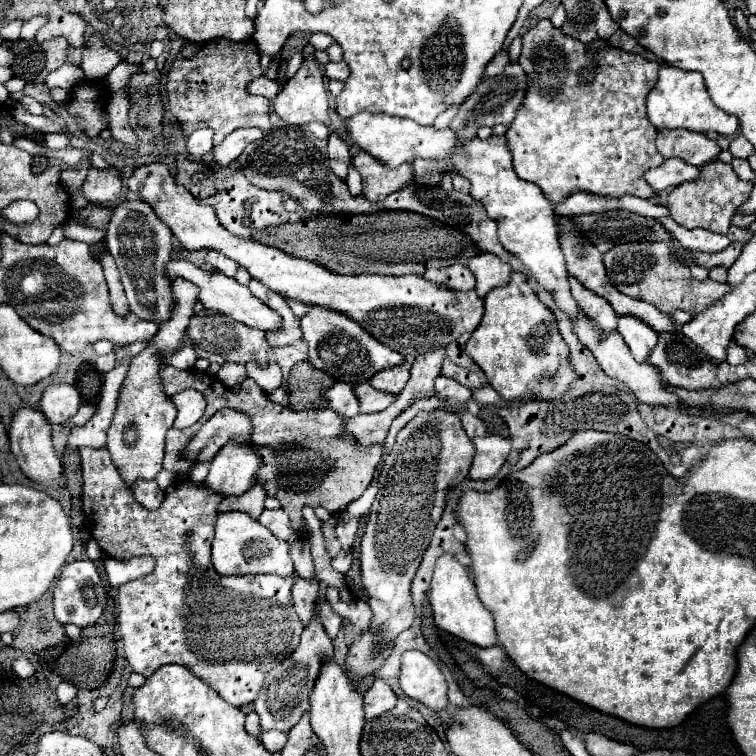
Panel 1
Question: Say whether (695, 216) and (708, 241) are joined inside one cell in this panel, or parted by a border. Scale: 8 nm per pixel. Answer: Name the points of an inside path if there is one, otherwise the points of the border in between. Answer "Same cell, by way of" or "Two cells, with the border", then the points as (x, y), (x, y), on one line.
Two cells, with the border (669, 215), (674, 222), (677, 222), (684, 228), (689, 228), (690, 230), (703, 228), (716, 234), (726, 235)

